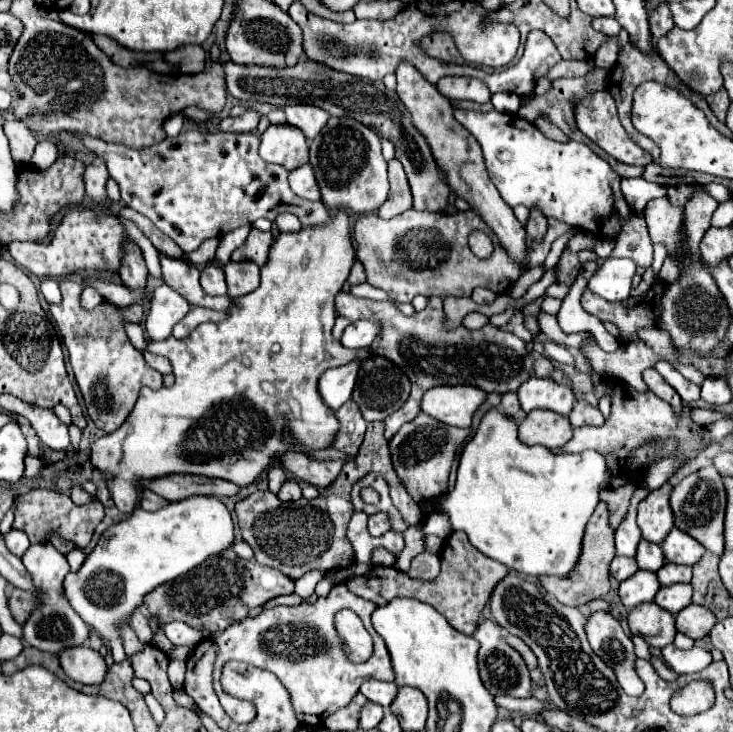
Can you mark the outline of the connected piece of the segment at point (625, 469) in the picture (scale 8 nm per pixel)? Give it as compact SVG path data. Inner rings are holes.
M614 387L612 389L612 411L610 411L610 417L606 419L606 423L602 427L592 427L592 425L576 427L574 429L574 437L564 447L556 449L554 453L580 453L580 451L586 451L586 449L598 451L600 455L604 455L606 467L610 469L608 471L608 479L602 485L602 489L618 489L624 483L642 481L642 477L646 475L648 467L654 465L656 461L664 459L664 457L684 457L684 461L690 461L704 447L706 447L706 443L704 443L704 427L692 421L688 405L684 405L682 413L676 417L672 405L668 401L656 397L652 391L638 393L638 391ZM670 437L678 441L676 453L672 453L672 455L660 455L652 463L642 465L642 467L632 467L630 465L630 457L634 455L634 451L638 447L642 447L646 443L664 443Z

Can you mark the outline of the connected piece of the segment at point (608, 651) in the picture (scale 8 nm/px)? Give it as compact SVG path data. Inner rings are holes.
M596 611L589 616L585 629L592 650L614 671L624 693L640 697L644 693L644 683L634 669L634 645L620 623L608 612Z

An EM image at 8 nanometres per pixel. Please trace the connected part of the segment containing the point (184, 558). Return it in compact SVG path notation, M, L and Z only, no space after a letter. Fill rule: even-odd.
M194 495L184 501L168 503L150 513L136 509L126 521L110 527L88 555L78 573L68 573L64 579L64 595L72 609L96 629L110 645L114 663L126 659L120 641L120 623L128 623L130 613L142 605L148 591L158 585L188 573L212 555L220 555L234 543L234 523L228 507L206 495Z

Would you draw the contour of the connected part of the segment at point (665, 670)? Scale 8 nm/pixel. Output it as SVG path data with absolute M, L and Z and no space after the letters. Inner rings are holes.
M650 657L650 663L652 663L652 667L662 675L662 679L676 679L676 673L662 661L662 659L658 659L658 657Z

